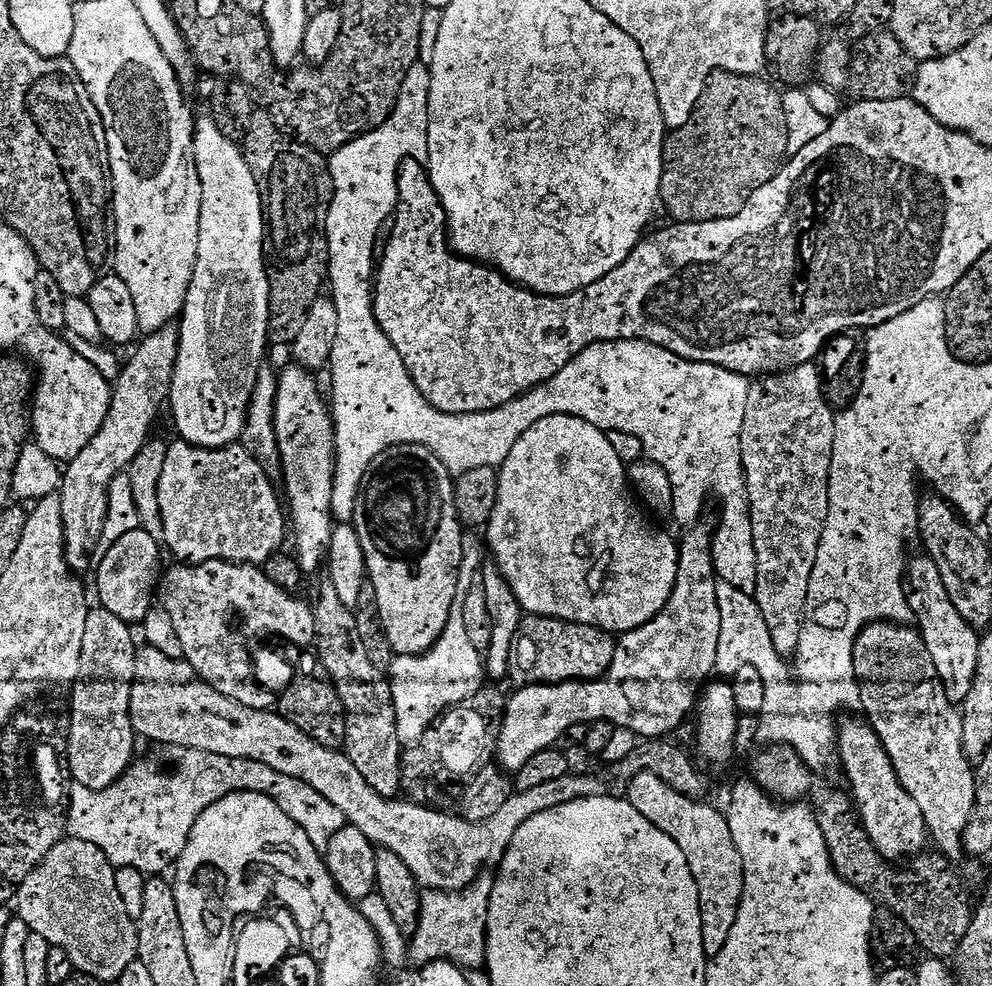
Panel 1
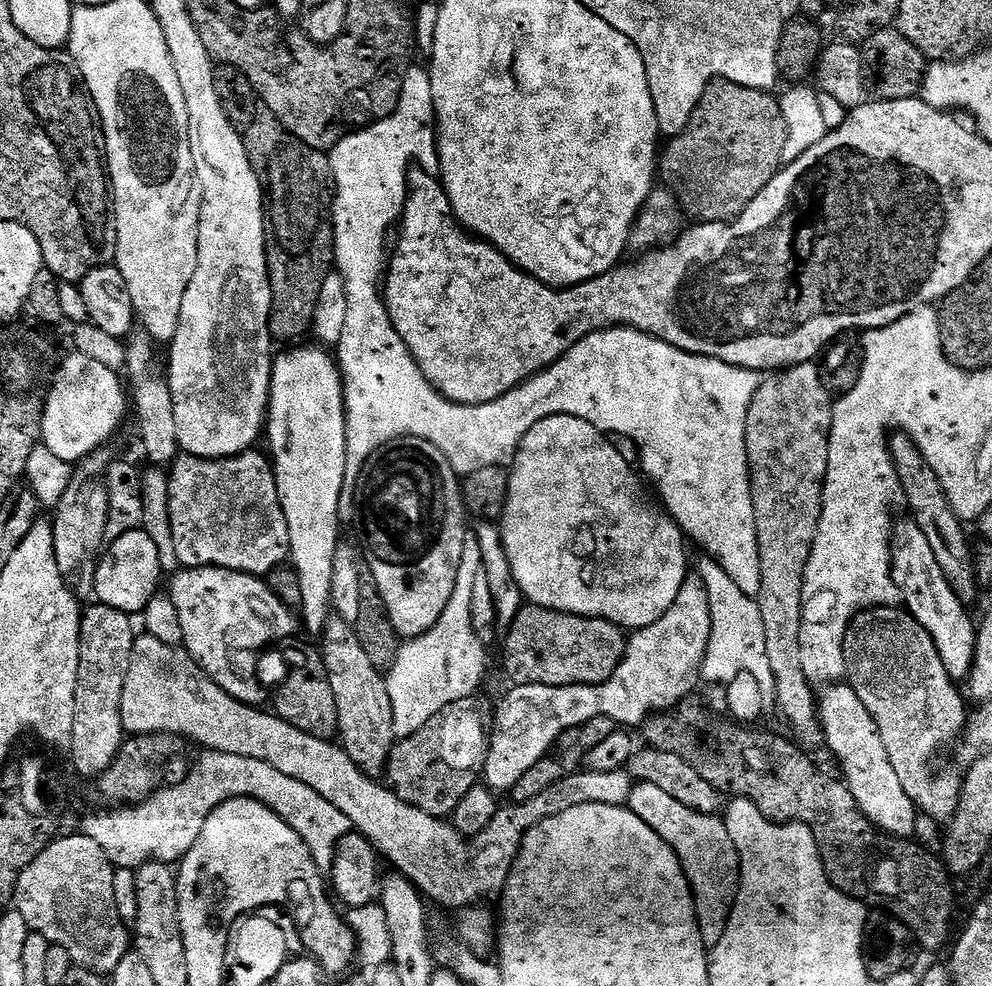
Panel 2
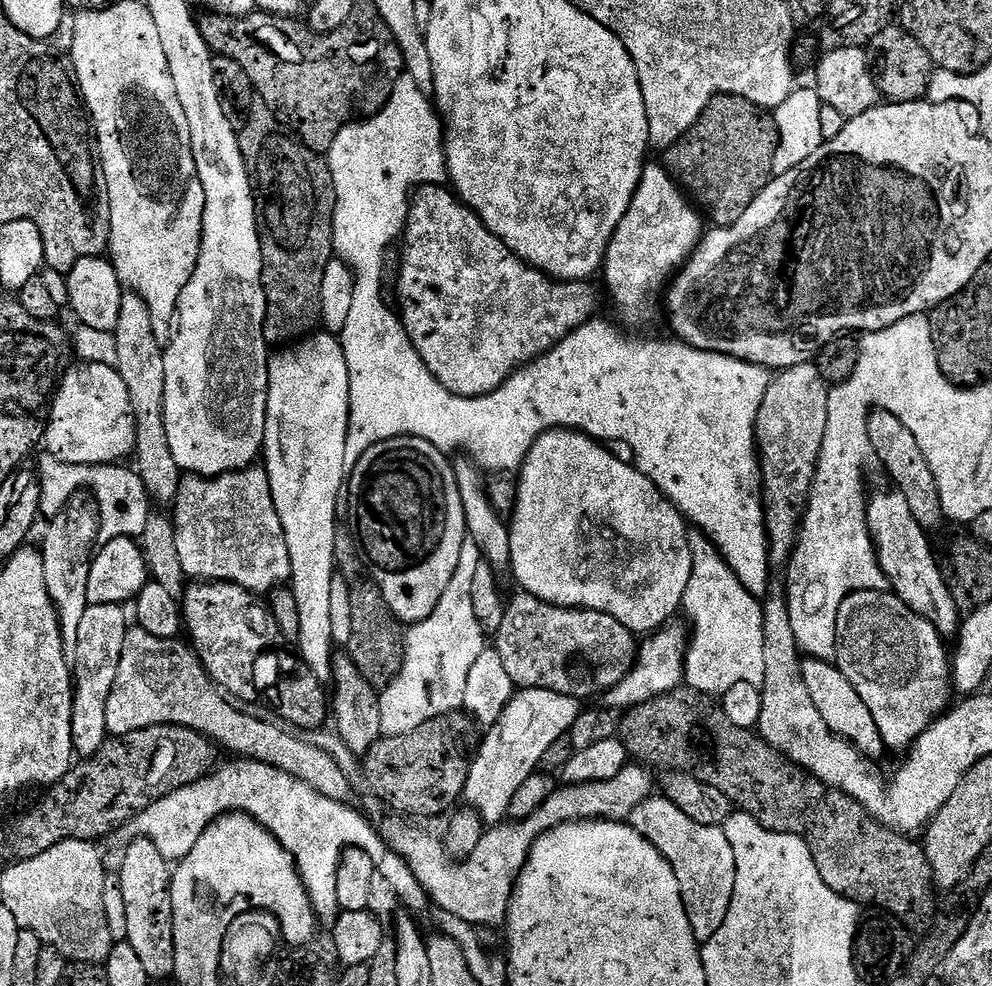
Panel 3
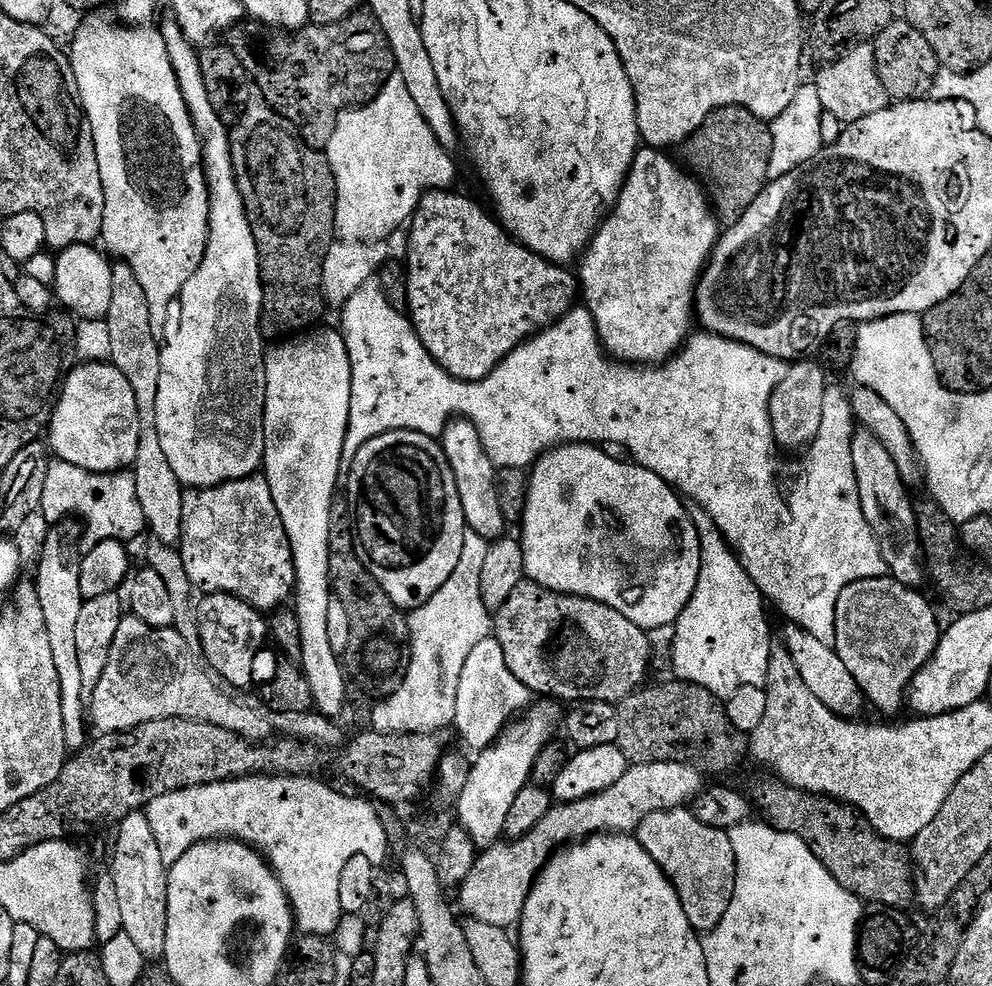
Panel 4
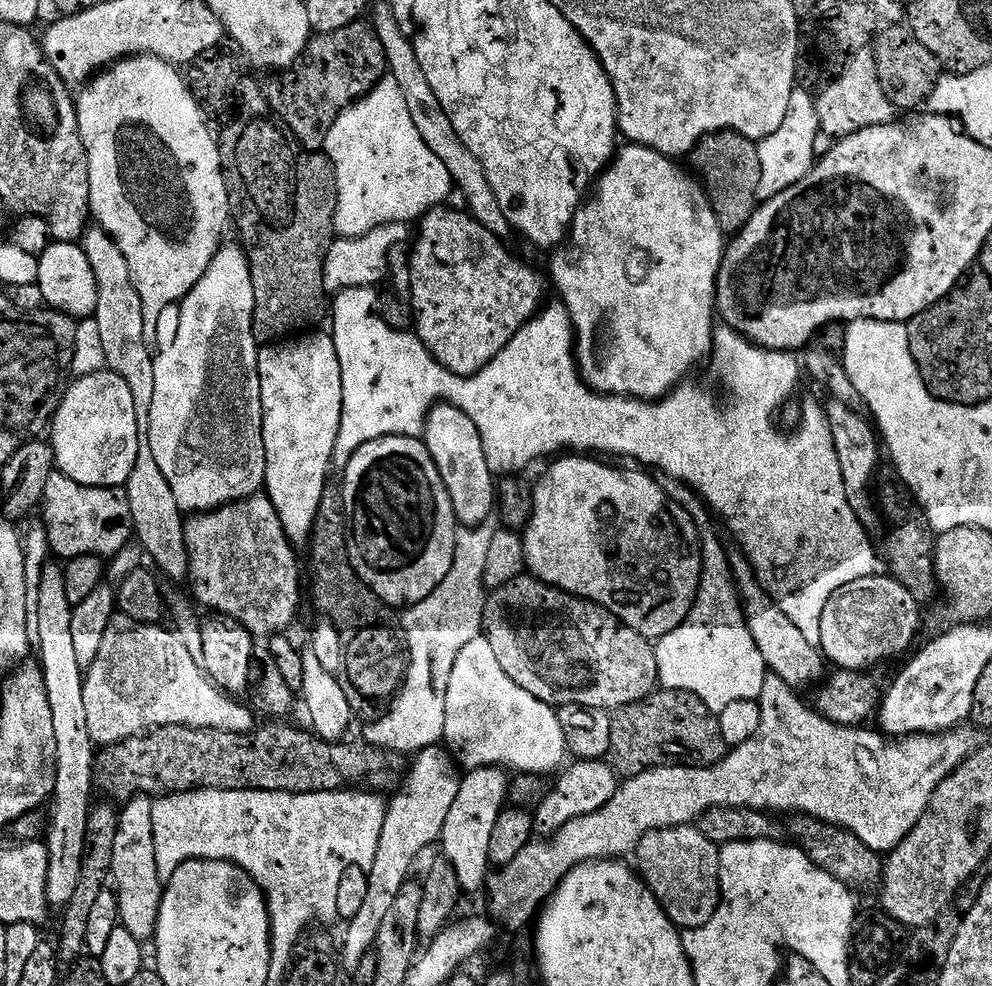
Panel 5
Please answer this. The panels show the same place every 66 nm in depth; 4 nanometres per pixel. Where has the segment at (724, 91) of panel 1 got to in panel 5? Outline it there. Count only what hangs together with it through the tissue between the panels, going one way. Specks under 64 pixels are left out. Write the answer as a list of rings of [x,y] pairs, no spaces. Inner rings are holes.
[[[740,130],[710,132],[697,142],[690,153],[690,159],[696,163],[695,171],[706,181],[721,221],[728,226],[743,226],[756,213],[760,200],[759,183],[763,166],[757,141]]]

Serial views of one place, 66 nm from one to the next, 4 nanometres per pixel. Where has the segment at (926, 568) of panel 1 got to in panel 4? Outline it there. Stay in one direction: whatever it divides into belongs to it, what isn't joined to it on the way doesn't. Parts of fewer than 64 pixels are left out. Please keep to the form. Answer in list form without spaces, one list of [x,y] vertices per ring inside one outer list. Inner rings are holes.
[[[867,430],[853,431],[852,457],[862,514],[872,527],[885,569],[892,579],[902,582],[907,588],[919,589],[920,583],[924,578],[926,580],[926,568],[922,563],[920,531],[917,528],[918,511],[908,497],[910,492],[898,474],[898,466],[894,466],[890,454],[886,454],[886,446],[882,446],[876,435]]]

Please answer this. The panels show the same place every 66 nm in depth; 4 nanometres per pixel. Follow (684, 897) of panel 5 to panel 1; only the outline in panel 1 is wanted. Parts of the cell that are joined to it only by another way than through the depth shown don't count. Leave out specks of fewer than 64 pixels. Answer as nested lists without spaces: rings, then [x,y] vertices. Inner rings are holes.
[[[643,772],[642,774],[638,774],[635,778],[630,781],[627,781],[626,788],[628,788],[628,792],[626,792],[626,798],[630,802],[630,806],[634,806],[634,810],[638,810],[638,814],[642,814],[642,818],[646,818],[649,822],[654,822],[654,826],[658,826],[658,830],[662,830],[662,834],[670,834],[670,838],[674,838],[674,842],[678,842],[678,846],[682,850],[682,854],[686,854],[686,862],[690,866],[690,874],[694,874],[694,882],[698,882],[698,902],[700,903],[700,909],[702,910],[702,946],[704,947],[704,952],[711,958],[713,956],[717,956],[717,954],[724,949],[726,946],[726,941],[730,938],[730,930],[734,930],[734,921],[738,919],[738,906],[742,902],[742,894],[744,893],[744,867],[742,866],[742,854],[738,854],[738,846],[734,846],[734,834],[730,834],[730,826],[728,825],[728,817],[725,815],[723,811],[720,812],[716,808],[711,808],[708,804],[700,804],[704,802],[697,802],[693,797],[687,796],[685,792],[680,792],[675,786],[672,784],[666,783],[665,780],[658,774],[654,774],[653,772]]]

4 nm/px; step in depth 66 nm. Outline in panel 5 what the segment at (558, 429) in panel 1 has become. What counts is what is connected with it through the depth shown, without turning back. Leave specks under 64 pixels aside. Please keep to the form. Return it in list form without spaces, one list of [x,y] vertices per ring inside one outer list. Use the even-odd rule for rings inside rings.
[[[580,454],[580,455],[584,456],[565,455],[563,458],[560,458],[560,459],[565,458],[565,460],[558,461],[557,464],[554,465],[553,468],[550,469],[549,472],[546,473],[545,476],[541,478],[540,484],[538,480],[538,483],[535,485],[536,494],[534,496],[534,510],[532,511],[531,520],[529,520],[526,525],[526,533],[524,536],[527,567],[531,569],[531,571],[535,573],[535,575],[539,576],[540,579],[547,581],[548,584],[555,584],[557,588],[571,590],[577,594],[587,594],[589,597],[592,598],[604,598],[600,597],[604,595],[616,596],[616,600],[618,603],[625,604],[625,606],[628,608],[633,608],[633,610],[636,611],[637,614],[640,615],[642,619],[644,619],[645,625],[643,624],[643,627],[647,629],[647,631],[651,633],[653,637],[659,638],[665,636],[667,632],[669,632],[670,630],[674,630],[676,627],[682,626],[682,622],[690,614],[690,610],[692,609],[692,603],[696,601],[696,595],[698,594],[700,586],[701,572],[704,571],[704,559],[701,556],[701,540],[699,536],[699,531],[696,529],[695,523],[691,520],[691,515],[688,514],[686,510],[683,509],[683,506],[679,504],[678,500],[672,500],[671,497],[669,497],[667,493],[664,492],[664,488],[661,484],[661,481],[657,479],[657,477],[654,478],[652,476],[647,476],[647,474],[644,472],[627,472],[627,470],[624,468],[615,468],[615,466],[612,464],[603,464],[603,462],[600,460],[591,460],[591,458],[588,457],[591,455],[588,454]]]

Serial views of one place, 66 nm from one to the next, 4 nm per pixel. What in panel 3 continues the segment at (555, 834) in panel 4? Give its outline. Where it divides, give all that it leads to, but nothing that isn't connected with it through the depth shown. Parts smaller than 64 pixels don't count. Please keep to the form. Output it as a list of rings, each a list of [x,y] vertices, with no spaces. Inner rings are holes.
[[[629,762],[621,772],[614,774],[614,778],[606,782],[565,783],[557,787],[556,792],[550,794],[550,798],[546,798],[546,802],[542,802],[542,806],[538,806],[534,814],[530,814],[530,818],[489,827],[482,842],[478,842],[474,854],[459,862],[448,855],[448,849],[439,835],[431,836],[430,833],[415,828],[412,825],[415,823],[396,818],[388,829],[383,829],[382,835],[389,849],[409,864],[410,870],[414,872],[415,878],[424,887],[437,909],[454,914],[475,926],[503,925],[508,918],[520,871],[526,866],[530,850],[538,842],[538,838],[558,826],[579,820],[627,821],[634,806],[653,795],[651,774],[653,775],[647,767]]]

